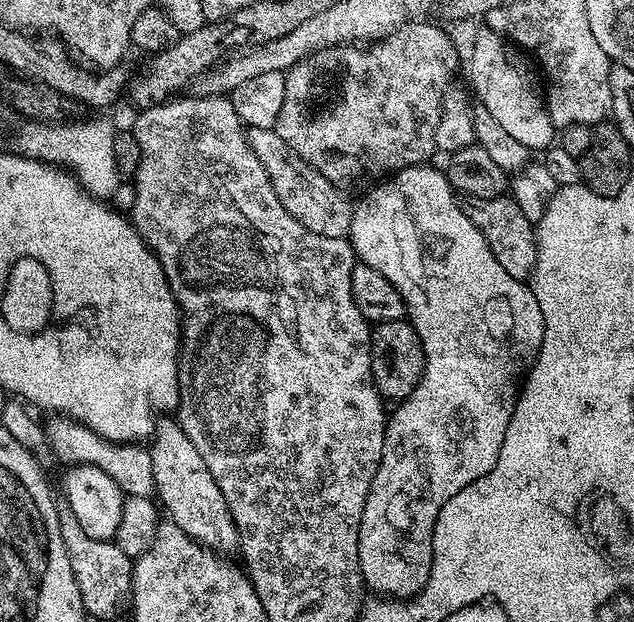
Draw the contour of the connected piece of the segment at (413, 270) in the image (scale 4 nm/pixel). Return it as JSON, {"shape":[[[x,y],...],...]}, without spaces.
{"shape":[[[428,163],[424,164],[412,164],[410,168],[402,168],[401,171],[392,173],[388,178],[380,181],[376,186],[370,187],[368,191],[364,193],[365,196],[361,201],[356,201],[353,209],[353,217],[351,218],[351,230],[347,237],[350,244],[353,245],[353,251],[356,259],[360,263],[371,266],[371,270],[379,270],[379,274],[383,274],[383,278],[387,278],[391,282],[391,286],[395,286],[395,290],[399,290],[399,294],[405,299],[405,307],[407,309],[407,319],[412,324],[415,334],[419,334],[421,339],[421,345],[423,346],[423,354],[425,355],[425,369],[421,375],[421,380],[415,386],[415,390],[406,400],[400,401],[396,405],[397,408],[392,409],[391,415],[388,417],[385,426],[385,441],[383,442],[383,454],[381,455],[381,461],[379,466],[375,470],[373,475],[373,481],[371,482],[371,490],[367,494],[367,502],[363,506],[363,518],[361,519],[361,525],[359,526],[359,566],[361,567],[361,579],[364,587],[369,588],[373,592],[382,592],[382,597],[392,598],[397,602],[405,602],[410,598],[416,597],[422,589],[425,588],[427,578],[431,574],[431,562],[433,561],[433,527],[435,522],[439,518],[439,510],[443,510],[443,506],[451,498],[455,498],[455,494],[459,494],[459,490],[463,490],[463,486],[471,486],[471,482],[475,482],[479,478],[483,478],[487,473],[495,466],[495,462],[499,462],[499,450],[503,450],[503,438],[507,434],[507,426],[511,422],[511,414],[513,413],[513,407],[517,405],[517,398],[519,395],[519,389],[523,384],[523,377],[528,373],[529,369],[533,367],[533,363],[537,360],[537,355],[541,349],[541,343],[543,342],[543,334],[545,333],[545,327],[543,326],[543,310],[539,310],[539,302],[535,302],[535,294],[532,287],[525,280],[516,280],[511,278],[511,274],[507,274],[507,270],[503,270],[503,266],[499,266],[499,258],[495,258],[495,254],[491,254],[491,246],[487,246],[487,238],[480,232],[475,226],[475,222],[469,217],[468,211],[464,207],[460,208],[457,205],[459,200],[458,193],[454,191],[452,185],[449,184],[448,178],[444,171],[437,168],[429,168]]]}

